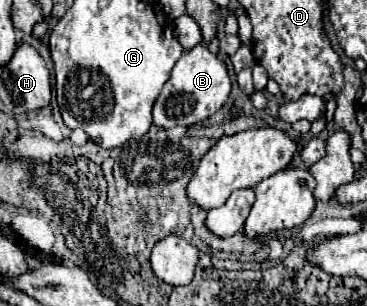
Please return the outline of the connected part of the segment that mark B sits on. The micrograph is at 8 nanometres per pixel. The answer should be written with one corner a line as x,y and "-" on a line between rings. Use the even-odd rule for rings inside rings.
197,44
195,48
183,52
183,56
175,62
171,78
153,106
153,124
161,128
175,128
201,122
215,114
227,102
229,94
231,78
227,64
217,54
211,54
205,44

